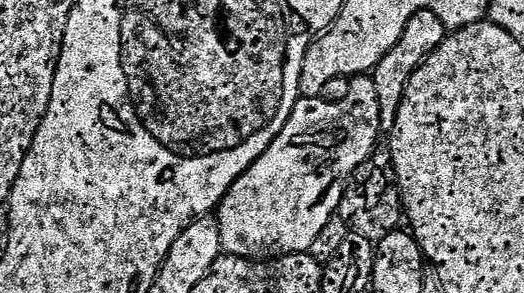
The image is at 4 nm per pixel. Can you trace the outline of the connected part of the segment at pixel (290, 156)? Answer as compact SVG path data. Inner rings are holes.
M361 74L350 79L350 92L348 97L344 97L344 101L339 103L319 102L317 106L310 111L310 115L314 119L301 119L297 114L288 117L288 125L284 125L284 129L276 137L276 141L272 141L272 145L268 145L268 149L264 154L232 184L228 189L228 193L222 198L221 203L218 204L216 208L216 222L220 229L220 241L225 254L239 257L281 257L309 252L312 241L316 241L316 236L324 230L324 225L328 225L330 218L338 214L338 207L342 204L346 188L356 172L358 172L359 165L364 160L369 159L379 146L380 101L376 101L376 85L373 78L369 74Z

